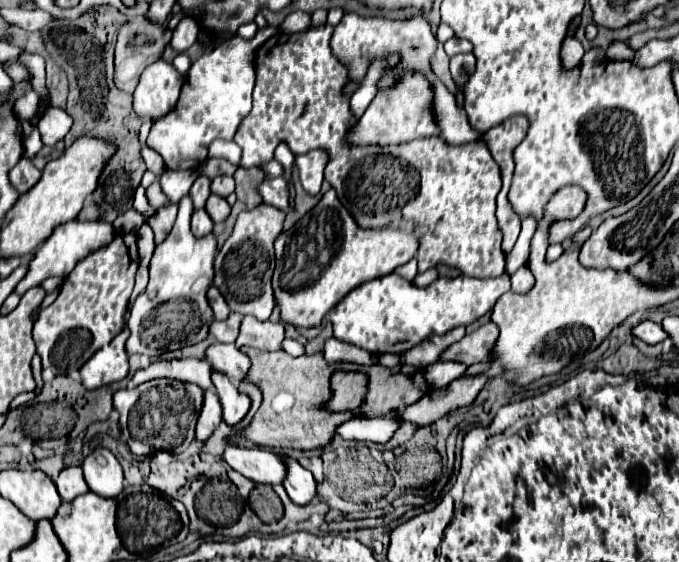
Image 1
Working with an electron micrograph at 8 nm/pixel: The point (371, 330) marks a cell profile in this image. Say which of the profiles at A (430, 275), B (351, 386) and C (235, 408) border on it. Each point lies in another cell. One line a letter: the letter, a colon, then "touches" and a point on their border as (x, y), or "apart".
A: touches (425, 286)
B: apart
C: apart

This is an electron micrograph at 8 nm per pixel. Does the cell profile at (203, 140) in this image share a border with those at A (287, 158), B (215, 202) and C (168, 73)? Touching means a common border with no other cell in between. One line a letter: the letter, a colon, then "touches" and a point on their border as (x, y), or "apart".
A: apart
B: apart
C: touches (176, 101)

